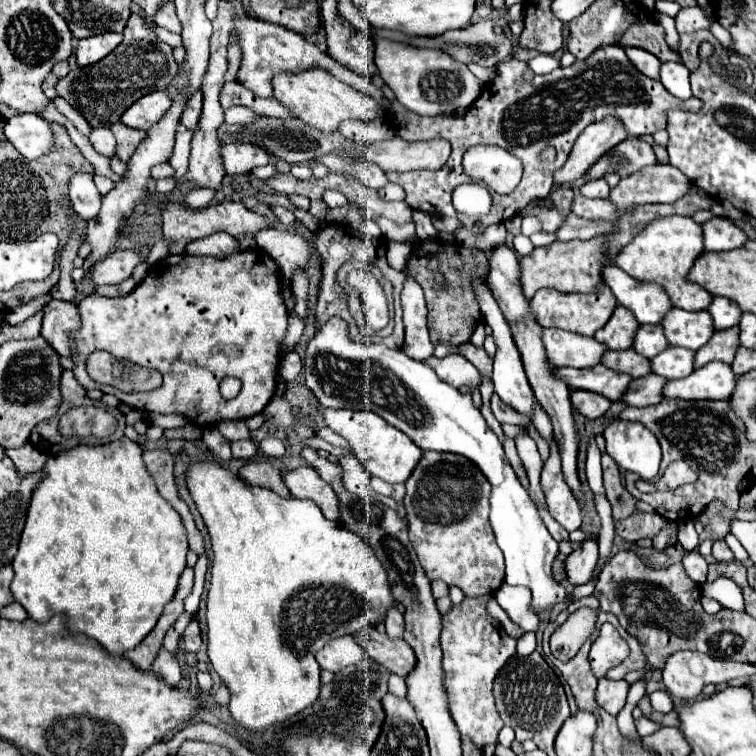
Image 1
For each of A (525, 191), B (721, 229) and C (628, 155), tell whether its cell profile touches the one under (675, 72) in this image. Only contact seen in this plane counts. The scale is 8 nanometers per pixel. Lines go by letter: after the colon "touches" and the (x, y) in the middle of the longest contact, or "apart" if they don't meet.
A: touches (673, 94)
B: apart
C: apart

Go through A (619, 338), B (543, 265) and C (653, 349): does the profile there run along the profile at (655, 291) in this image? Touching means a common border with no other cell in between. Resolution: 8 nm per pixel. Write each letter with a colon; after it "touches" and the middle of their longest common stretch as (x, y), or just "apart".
A: touches (630, 310)
B: touches (603, 271)
C: touches (650, 323)

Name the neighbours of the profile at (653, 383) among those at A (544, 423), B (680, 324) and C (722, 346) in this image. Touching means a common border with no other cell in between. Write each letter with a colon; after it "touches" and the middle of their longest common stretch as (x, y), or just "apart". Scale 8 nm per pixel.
A: apart
B: apart
C: apart

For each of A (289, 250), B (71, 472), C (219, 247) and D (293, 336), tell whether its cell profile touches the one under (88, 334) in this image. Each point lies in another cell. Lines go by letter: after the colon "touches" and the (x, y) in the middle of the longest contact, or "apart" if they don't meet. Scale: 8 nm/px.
A: touches (271, 259)
B: apart
C: touches (210, 256)
D: touches (283, 336)

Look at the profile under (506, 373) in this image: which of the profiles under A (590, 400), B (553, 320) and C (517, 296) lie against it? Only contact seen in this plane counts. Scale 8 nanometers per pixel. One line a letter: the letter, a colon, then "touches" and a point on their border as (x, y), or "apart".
A: apart
B: apart
C: touches (512, 338)

